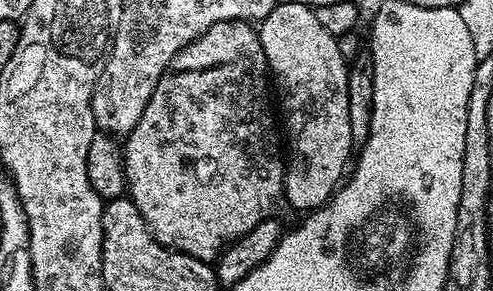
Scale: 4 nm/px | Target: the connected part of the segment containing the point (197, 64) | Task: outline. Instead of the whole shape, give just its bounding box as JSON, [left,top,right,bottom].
[124,21,286,260]

